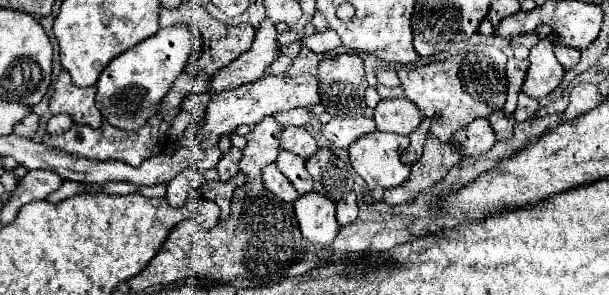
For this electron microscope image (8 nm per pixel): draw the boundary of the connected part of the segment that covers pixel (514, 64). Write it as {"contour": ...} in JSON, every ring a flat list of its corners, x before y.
{"contour":[[509,59,507,61,507,85,509,85,509,93,507,93,507,103,503,105,503,113,507,117,511,117,511,113,517,107,517,95,521,91,521,85,525,81,525,73,527,73,529,63,527,61,519,61,519,59]]}

